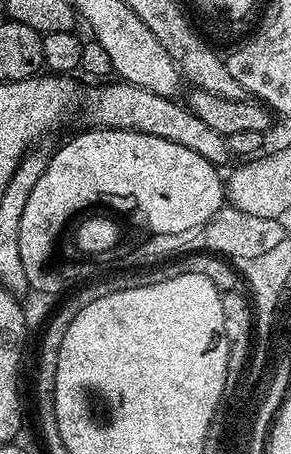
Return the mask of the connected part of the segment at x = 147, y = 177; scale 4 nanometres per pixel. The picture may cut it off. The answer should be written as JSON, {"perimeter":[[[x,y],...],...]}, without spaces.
{"perimeter":[[[97,127],[81,131],[51,152],[48,167],[36,179],[36,187],[32,187],[20,219],[20,260],[31,290],[53,291],[56,278],[46,273],[50,241],[57,241],[54,233],[58,233],[62,221],[74,209],[82,209],[82,205],[103,201],[113,209],[129,211],[135,219],[150,225],[152,234],[192,231],[192,227],[200,227],[212,219],[224,205],[223,174],[218,174],[219,166],[204,159],[204,155],[140,131]]]}

